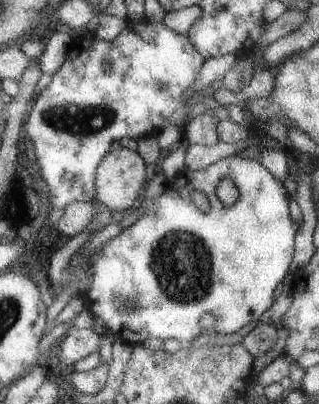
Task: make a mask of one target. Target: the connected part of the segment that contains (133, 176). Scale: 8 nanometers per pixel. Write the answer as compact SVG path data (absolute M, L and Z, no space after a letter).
M125 147L109 150L95 170L94 199L112 212L133 208L140 198L146 180L144 161L136 151Z

